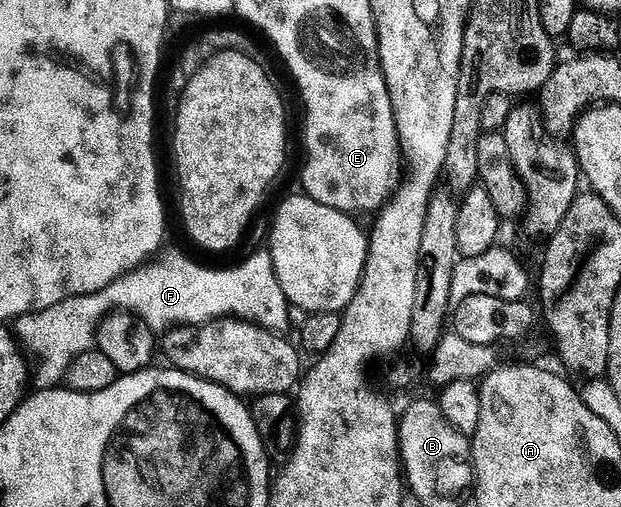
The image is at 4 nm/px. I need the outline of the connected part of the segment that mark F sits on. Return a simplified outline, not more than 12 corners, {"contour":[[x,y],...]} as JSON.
{"contour":[[269,251],[235,268],[168,253],[17,321],[59,387],[107,316],[155,330],[234,317],[289,333]]}

